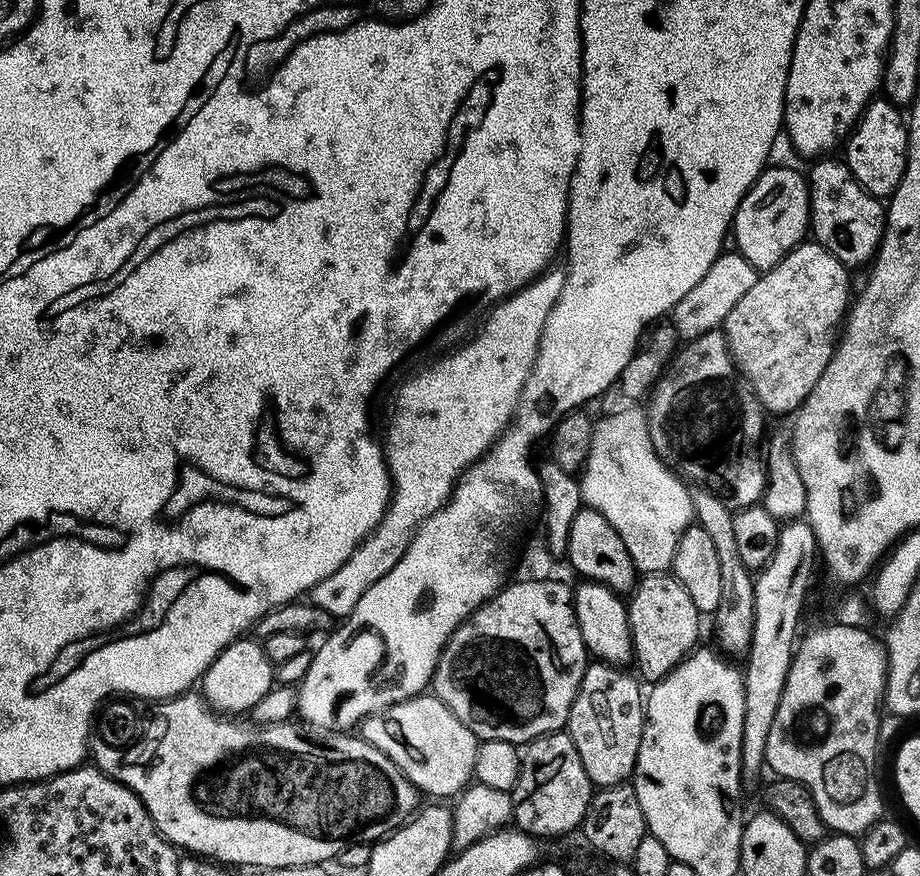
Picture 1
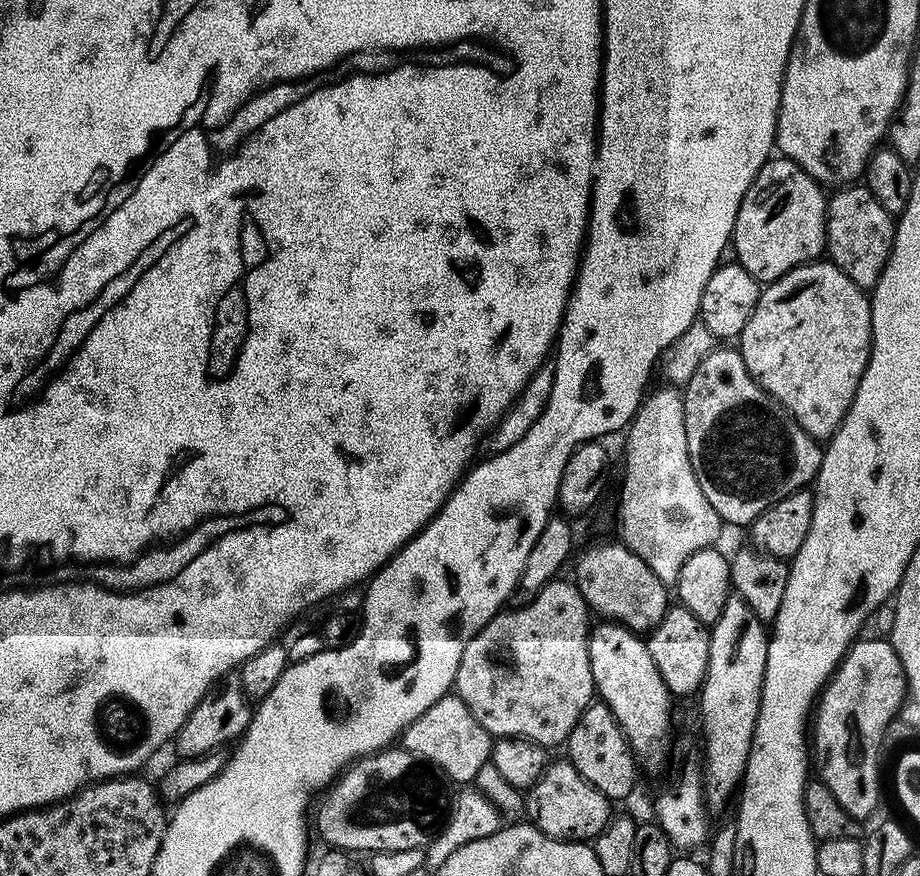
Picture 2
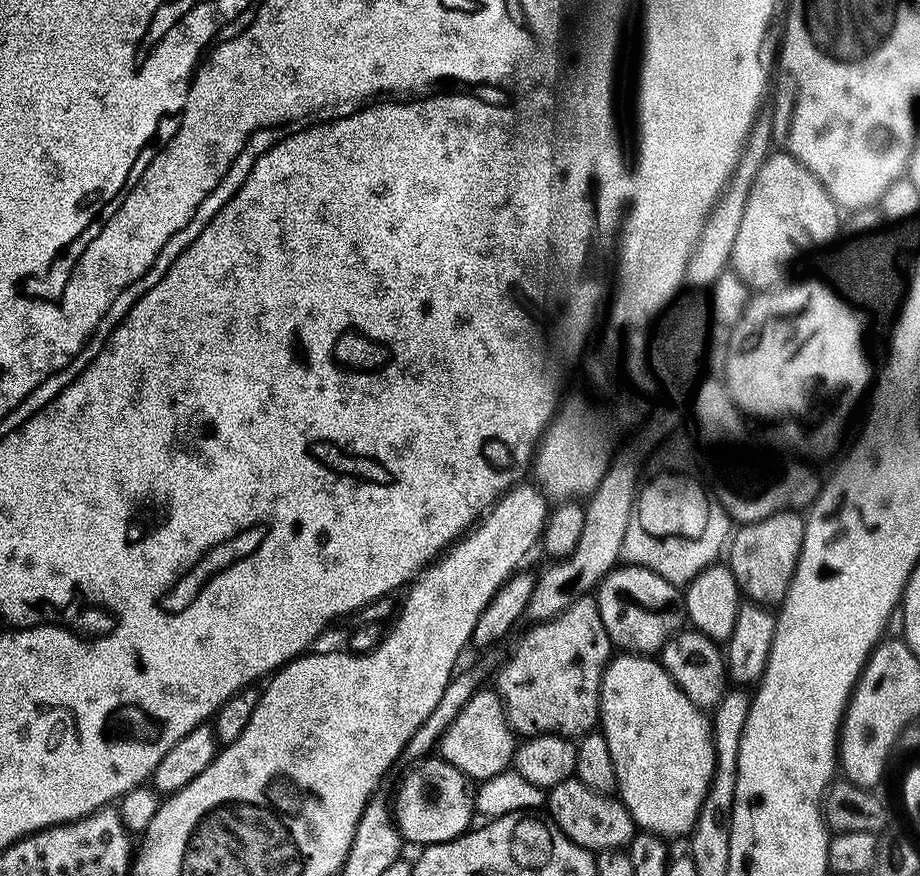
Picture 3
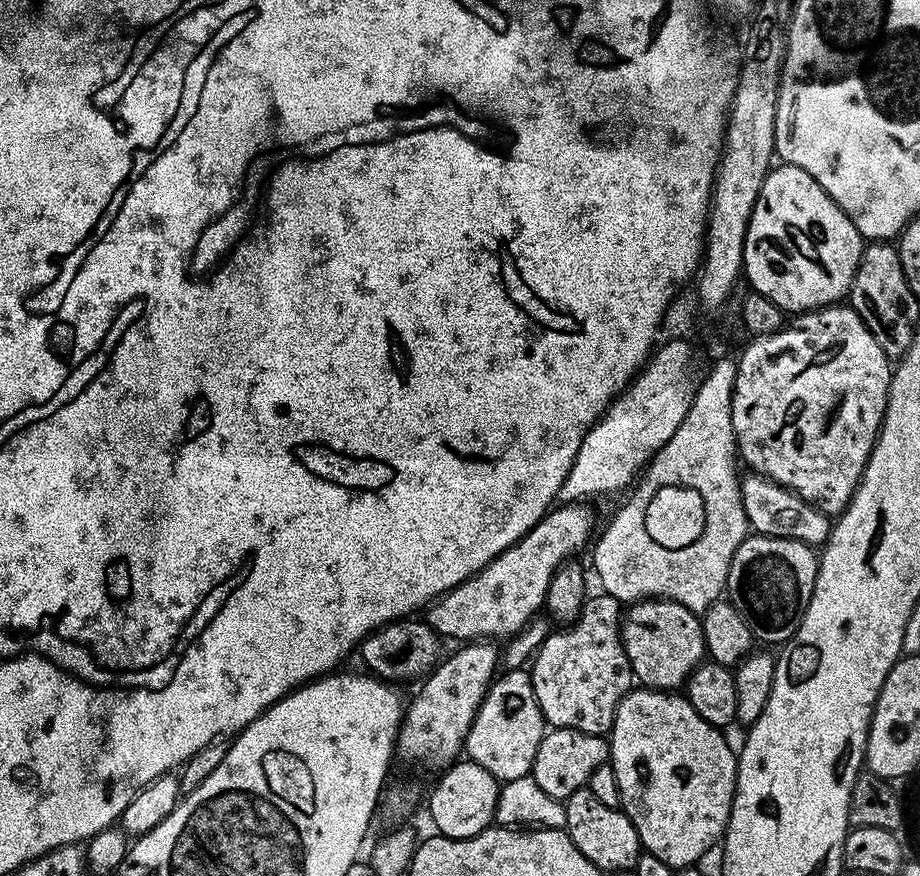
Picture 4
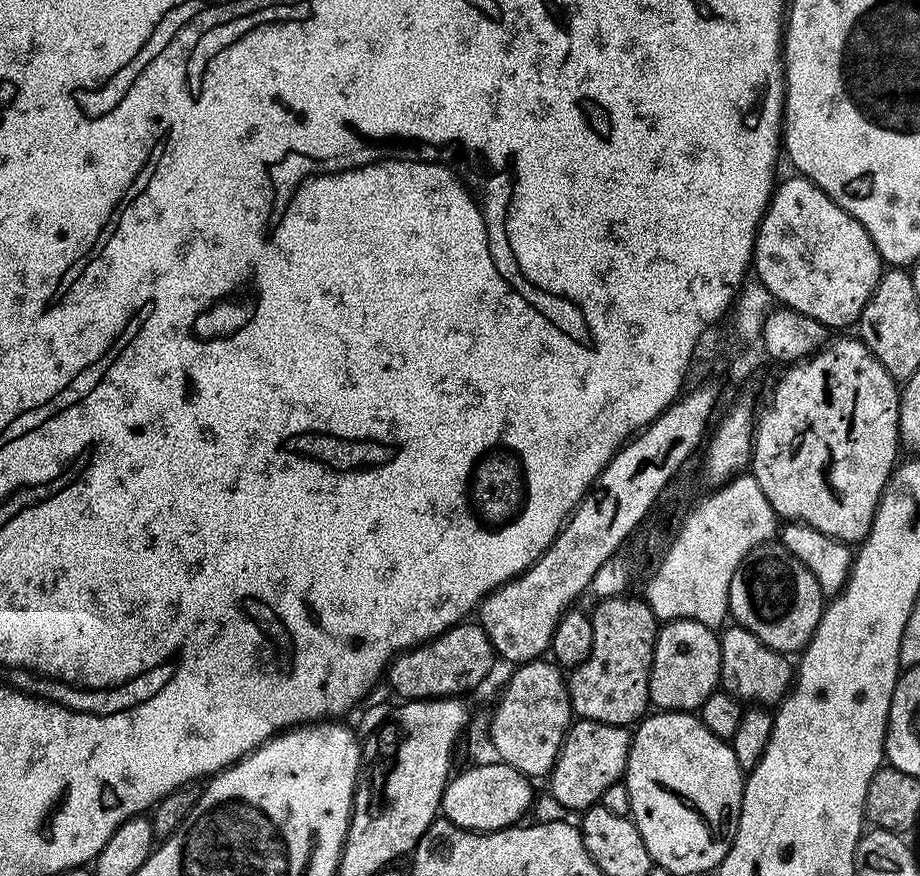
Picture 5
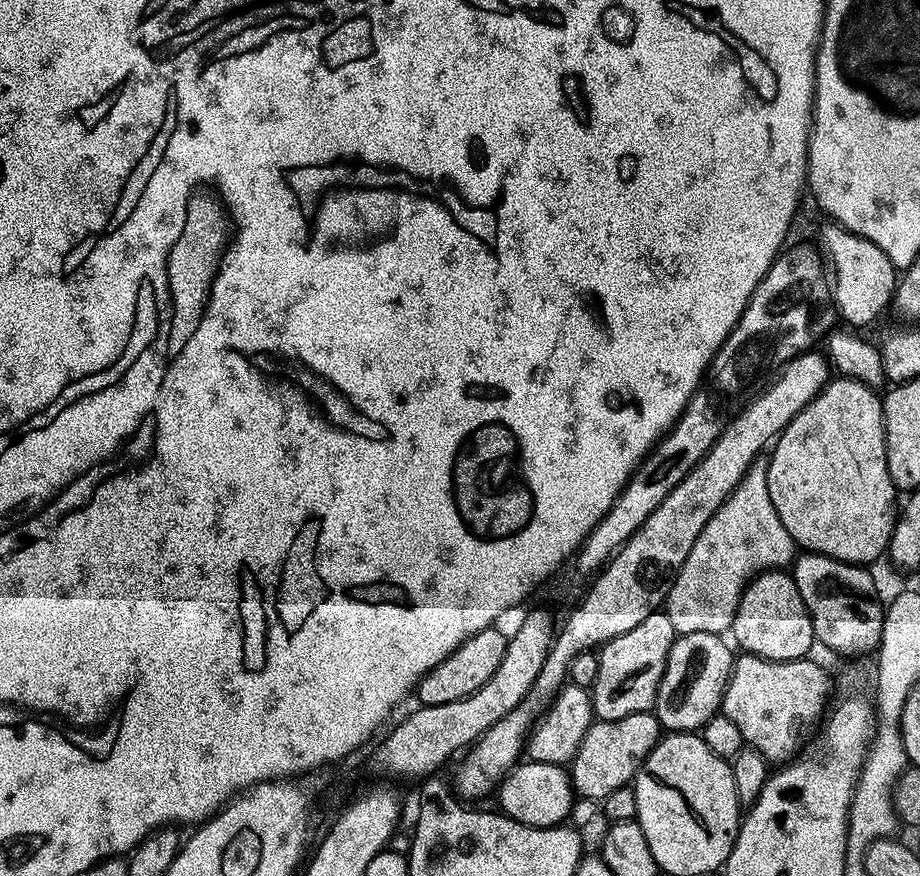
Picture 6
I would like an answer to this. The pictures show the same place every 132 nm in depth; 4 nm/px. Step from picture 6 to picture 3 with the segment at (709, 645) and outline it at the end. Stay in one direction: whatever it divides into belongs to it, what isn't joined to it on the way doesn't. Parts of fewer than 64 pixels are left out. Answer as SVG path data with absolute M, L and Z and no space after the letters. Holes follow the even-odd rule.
M626 564L614 568L595 589L594 599L602 614L602 626L606 626L606 634L621 653L659 653L669 640L685 631L681 589L645 567Z

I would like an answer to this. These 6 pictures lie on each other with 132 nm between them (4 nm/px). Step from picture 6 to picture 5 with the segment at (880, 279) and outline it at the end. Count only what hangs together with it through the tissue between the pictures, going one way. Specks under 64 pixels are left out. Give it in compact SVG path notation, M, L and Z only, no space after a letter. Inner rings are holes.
M799 174L793 177L793 180L779 181L768 210L764 213L756 233L754 271L770 294L782 302L783 307L816 320L829 330L844 328L847 324L855 325L882 275L878 250L864 227L846 210L838 207L817 184L805 180Z

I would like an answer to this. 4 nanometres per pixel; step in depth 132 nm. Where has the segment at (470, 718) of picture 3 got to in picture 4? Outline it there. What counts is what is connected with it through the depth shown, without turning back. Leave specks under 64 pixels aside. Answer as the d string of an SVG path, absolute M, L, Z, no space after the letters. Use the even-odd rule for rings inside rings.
M508 670L505 676L495 681L480 701L480 708L476 712L474 722L464 739L463 751L468 752L467 759L471 763L490 770L490 774L501 782L522 778L531 773L534 758L538 754L538 746L542 742L546 731L546 721L542 710L538 706L538 698L534 694L532 677L524 670Z

